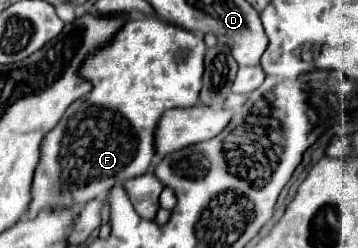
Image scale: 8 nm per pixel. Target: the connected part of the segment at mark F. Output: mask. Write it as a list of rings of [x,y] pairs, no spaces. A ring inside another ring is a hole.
[[[159,18],[127,20],[117,32],[117,38],[113,38],[107,48],[91,56],[81,68],[81,76],[93,82],[93,90],[87,96],[75,100],[59,120],[57,128],[45,138],[45,144],[41,148],[43,158],[33,182],[29,216],[33,216],[33,212],[39,212],[41,208],[85,204],[105,194],[115,184],[143,176],[155,158],[157,120],[161,120],[161,116],[169,108],[185,108],[199,102],[203,84],[203,58],[205,42],[193,32],[167,24]]]

